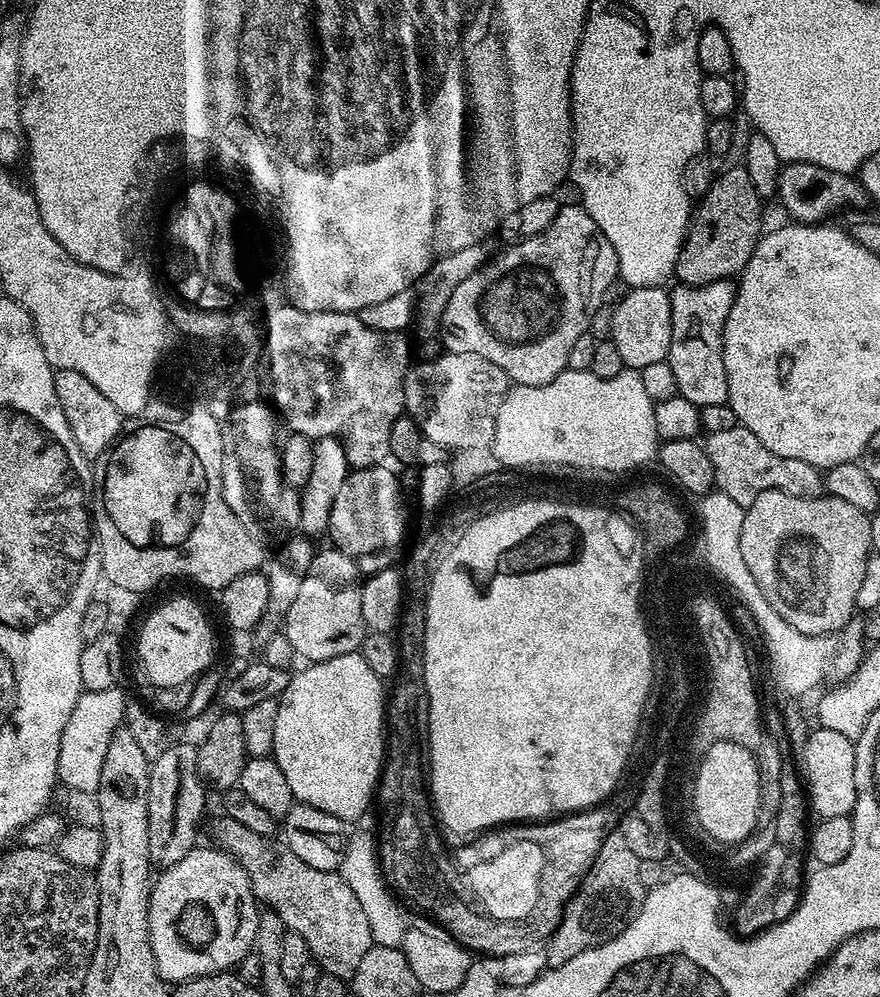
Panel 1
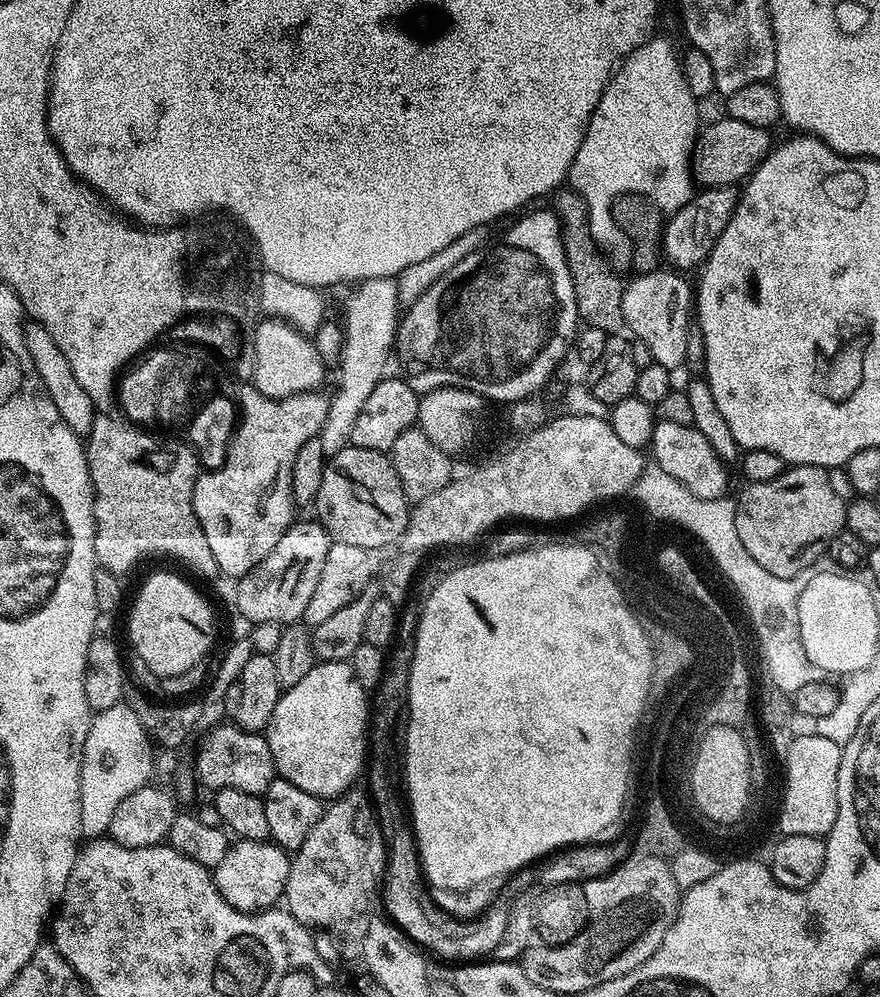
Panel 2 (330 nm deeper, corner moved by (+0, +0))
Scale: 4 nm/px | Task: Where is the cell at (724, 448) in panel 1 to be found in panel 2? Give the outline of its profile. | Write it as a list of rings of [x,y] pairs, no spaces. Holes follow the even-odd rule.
[[[657,420],[650,445],[650,456],[656,459],[656,468],[670,474],[692,497],[706,498],[707,500],[723,500],[728,493],[728,472],[725,461],[702,438],[702,434],[692,426],[678,426],[675,422]]]

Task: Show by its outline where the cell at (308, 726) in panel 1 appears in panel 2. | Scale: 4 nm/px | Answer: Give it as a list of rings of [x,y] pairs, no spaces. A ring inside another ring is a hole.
[[[317,662],[298,682],[298,686],[287,689],[281,695],[278,706],[274,710],[274,718],[268,723],[266,735],[270,754],[276,763],[279,779],[294,782],[298,790],[306,790],[306,794],[319,796],[321,801],[328,802],[337,796],[343,796],[353,787],[352,784],[360,776],[366,760],[366,740],[364,732],[369,731],[368,717],[370,715],[370,700],[366,689],[354,678],[351,663]]]

